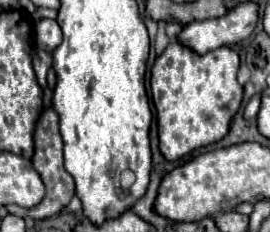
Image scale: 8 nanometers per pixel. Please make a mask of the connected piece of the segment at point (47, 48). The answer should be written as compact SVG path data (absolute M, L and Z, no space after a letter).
M44 18L36 26L36 46L44 52L54 52L62 42L62 30L56 20Z

